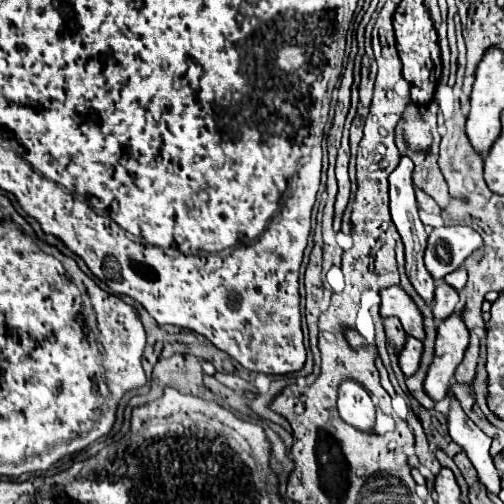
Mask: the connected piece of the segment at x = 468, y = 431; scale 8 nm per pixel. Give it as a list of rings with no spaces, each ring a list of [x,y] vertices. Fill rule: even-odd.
[[[450,398],[450,410],[446,414],[446,420],[448,420],[448,432],[450,432],[452,440],[466,450],[468,458],[472,460],[472,464],[478,470],[480,482],[492,494],[498,494],[500,492],[500,476],[498,476],[498,470],[488,454],[492,440],[466,418],[464,410],[460,408],[458,400],[454,400],[454,398]]]

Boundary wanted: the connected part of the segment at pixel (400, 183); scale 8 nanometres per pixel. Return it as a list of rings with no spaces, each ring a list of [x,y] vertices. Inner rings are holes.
[[[404,156],[400,160],[400,164],[396,166],[396,170],[390,174],[390,214],[392,214],[392,222],[398,228],[398,234],[402,236],[402,244],[404,244],[404,258],[406,258],[406,274],[414,286],[414,290],[422,296],[422,300],[426,304],[432,302],[434,298],[434,280],[430,280],[430,274],[426,272],[426,266],[422,264],[422,252],[426,248],[426,230],[424,224],[418,218],[418,204],[416,204],[416,196],[414,196],[414,184],[412,184],[412,170],[414,164],[408,156]]]

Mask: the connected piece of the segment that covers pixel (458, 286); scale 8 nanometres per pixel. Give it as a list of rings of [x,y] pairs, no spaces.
[[[460,266],[460,268],[458,268],[458,270],[454,270],[452,274],[448,274],[448,276],[444,278],[444,282],[446,282],[446,284],[450,284],[454,290],[458,290],[458,292],[460,292],[460,290],[464,288],[464,284],[466,284],[466,270]]]

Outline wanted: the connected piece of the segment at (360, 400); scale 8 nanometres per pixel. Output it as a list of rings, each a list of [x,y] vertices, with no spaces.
[[[344,380],[338,386],[338,414],[340,418],[366,432],[374,426],[374,414],[376,414],[376,406],[370,398],[370,394],[354,380]]]

